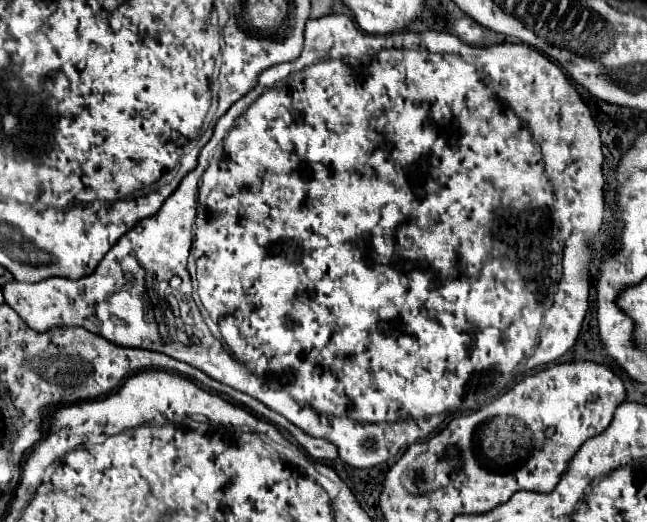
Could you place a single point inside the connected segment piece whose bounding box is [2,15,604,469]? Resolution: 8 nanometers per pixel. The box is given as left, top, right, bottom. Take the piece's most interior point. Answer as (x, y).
(337, 195)

